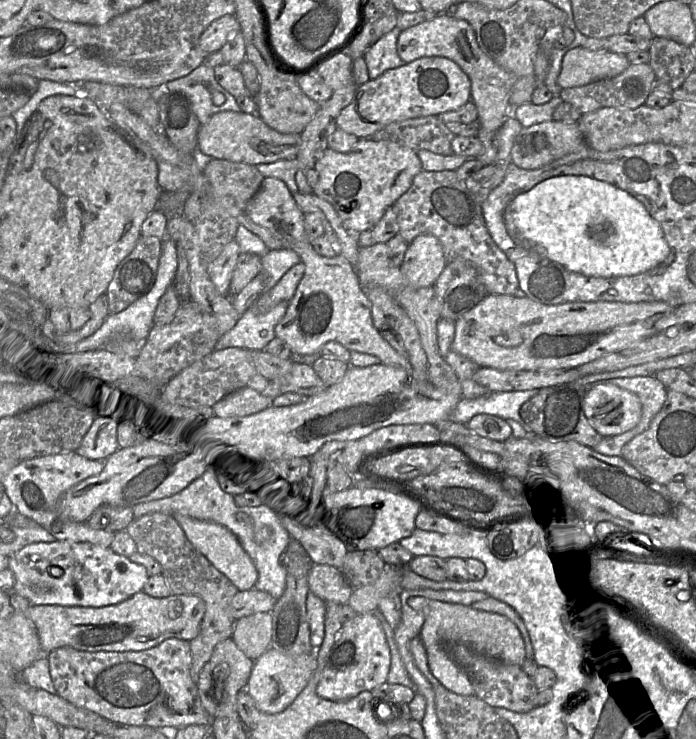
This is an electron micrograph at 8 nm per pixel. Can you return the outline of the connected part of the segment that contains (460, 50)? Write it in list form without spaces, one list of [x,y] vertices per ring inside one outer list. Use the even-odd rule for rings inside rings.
[[[449,15],[402,30],[397,39],[397,53],[405,62],[429,56],[448,58],[457,63],[471,80],[471,101],[478,109],[478,121],[487,131],[498,131],[506,120],[506,109],[517,76],[498,65],[480,48],[475,32],[468,22]]]

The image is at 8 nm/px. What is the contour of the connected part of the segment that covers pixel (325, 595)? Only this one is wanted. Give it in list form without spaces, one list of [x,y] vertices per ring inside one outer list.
[[[313,564],[308,572],[309,590],[324,602],[347,604],[353,588],[341,571],[329,565]]]

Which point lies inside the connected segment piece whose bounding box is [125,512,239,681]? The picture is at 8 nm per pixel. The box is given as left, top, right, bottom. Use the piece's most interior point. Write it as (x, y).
(187, 572)

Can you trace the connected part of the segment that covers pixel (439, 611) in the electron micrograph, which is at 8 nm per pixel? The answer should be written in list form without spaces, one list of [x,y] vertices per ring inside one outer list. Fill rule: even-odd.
[[[412,597],[409,606],[422,610],[425,621],[419,638],[427,654],[428,666],[433,676],[448,691],[460,696],[474,695],[470,676],[457,665],[447,650],[452,644],[464,645],[474,652],[499,660],[510,665],[522,666],[526,659],[524,640],[517,626],[507,617],[486,611],[473,609],[471,606]]]

